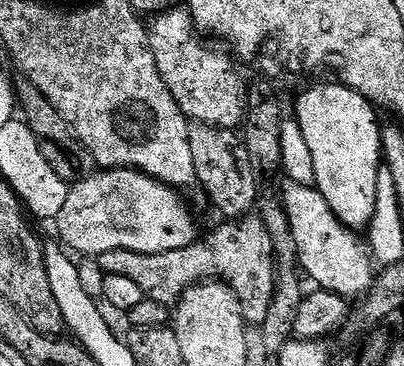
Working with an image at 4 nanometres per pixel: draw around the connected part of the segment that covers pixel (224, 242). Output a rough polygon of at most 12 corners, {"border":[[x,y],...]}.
{"border":[[260,215],[163,254],[107,250],[106,276],[176,305],[228,284],[249,326],[273,301],[275,245]]}

